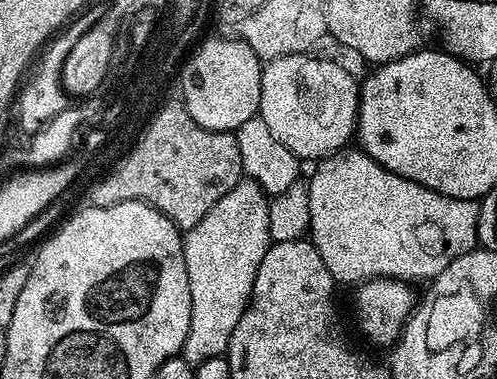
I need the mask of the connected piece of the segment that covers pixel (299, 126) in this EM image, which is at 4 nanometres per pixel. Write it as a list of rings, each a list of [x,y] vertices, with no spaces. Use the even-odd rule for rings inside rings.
[[[294,53],[275,58],[264,65],[261,78],[258,117],[268,125],[276,141],[305,162],[340,153],[356,133],[359,113],[358,79],[335,61],[320,61],[315,56]]]

